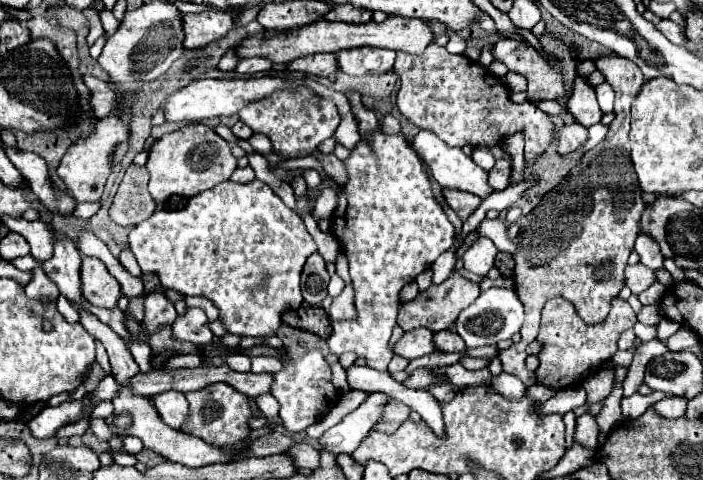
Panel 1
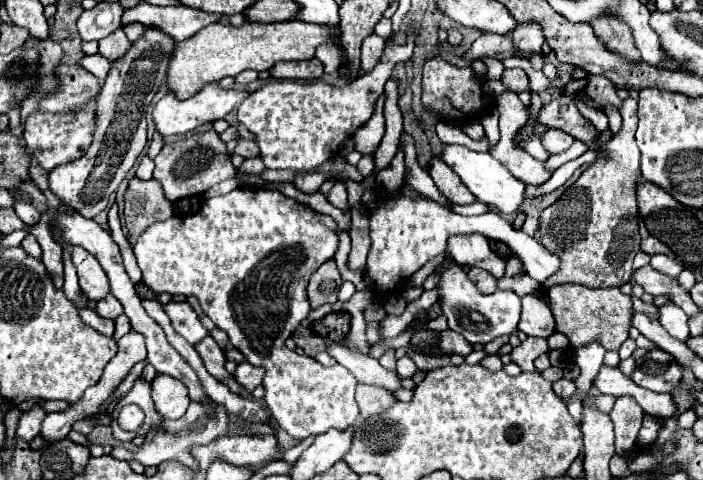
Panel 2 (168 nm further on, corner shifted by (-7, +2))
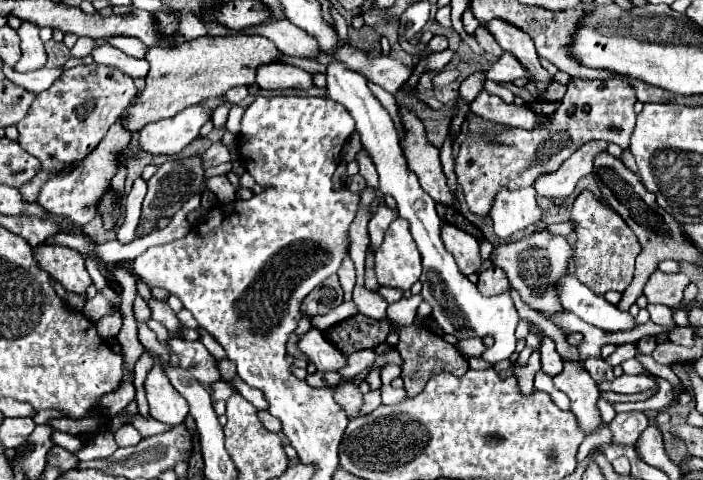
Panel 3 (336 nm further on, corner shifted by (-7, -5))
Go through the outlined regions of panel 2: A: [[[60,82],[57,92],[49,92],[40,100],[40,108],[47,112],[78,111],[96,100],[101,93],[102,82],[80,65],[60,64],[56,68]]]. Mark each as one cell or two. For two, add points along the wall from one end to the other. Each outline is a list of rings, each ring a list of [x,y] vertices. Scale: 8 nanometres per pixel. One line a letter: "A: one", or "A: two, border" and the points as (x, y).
A: one

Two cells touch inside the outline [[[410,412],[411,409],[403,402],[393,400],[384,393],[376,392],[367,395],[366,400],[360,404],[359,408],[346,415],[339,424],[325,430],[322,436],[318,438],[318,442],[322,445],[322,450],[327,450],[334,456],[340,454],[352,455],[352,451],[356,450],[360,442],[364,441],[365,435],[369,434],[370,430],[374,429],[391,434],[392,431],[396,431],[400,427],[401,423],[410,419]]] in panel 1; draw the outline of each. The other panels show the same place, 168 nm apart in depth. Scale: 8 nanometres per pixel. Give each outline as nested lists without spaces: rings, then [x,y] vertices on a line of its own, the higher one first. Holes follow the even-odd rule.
[[[384,393],[367,395],[359,408],[346,415],[339,424],[322,433],[318,438],[322,450],[327,450],[334,456],[352,455],[352,451],[364,441],[365,435],[369,434],[374,425],[382,419],[383,408],[390,401],[390,396]]]
[[[391,399],[383,408],[382,419],[374,425],[374,430],[391,434],[400,427],[401,423],[410,419],[411,409],[403,402]]]

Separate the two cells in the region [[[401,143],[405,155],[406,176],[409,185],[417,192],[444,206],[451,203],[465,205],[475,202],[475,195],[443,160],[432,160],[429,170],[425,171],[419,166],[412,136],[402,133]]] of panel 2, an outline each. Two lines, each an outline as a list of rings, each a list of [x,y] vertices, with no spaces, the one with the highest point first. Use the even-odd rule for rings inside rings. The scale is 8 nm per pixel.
[[[402,133],[401,143],[404,149],[406,176],[408,177],[409,185],[415,188],[417,192],[420,192],[421,195],[435,200],[438,204],[449,206],[449,200],[437,188],[431,175],[419,166],[412,136]]]
[[[439,158],[432,160],[428,174],[431,175],[435,185],[447,197],[450,204],[465,205],[475,202],[475,195],[466,188],[459,176],[452,172],[447,164],[443,163],[443,160]]]

